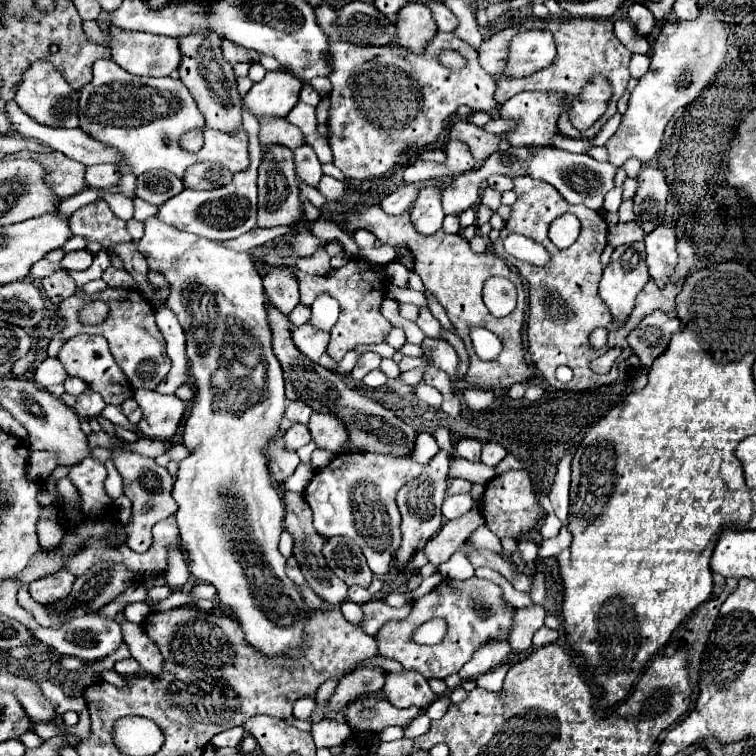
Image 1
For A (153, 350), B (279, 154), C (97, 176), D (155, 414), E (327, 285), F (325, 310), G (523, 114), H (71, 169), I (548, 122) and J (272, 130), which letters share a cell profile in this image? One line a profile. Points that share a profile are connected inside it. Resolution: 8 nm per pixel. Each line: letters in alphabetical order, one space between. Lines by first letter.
A
B
C
D
E
F
G I
H
J

